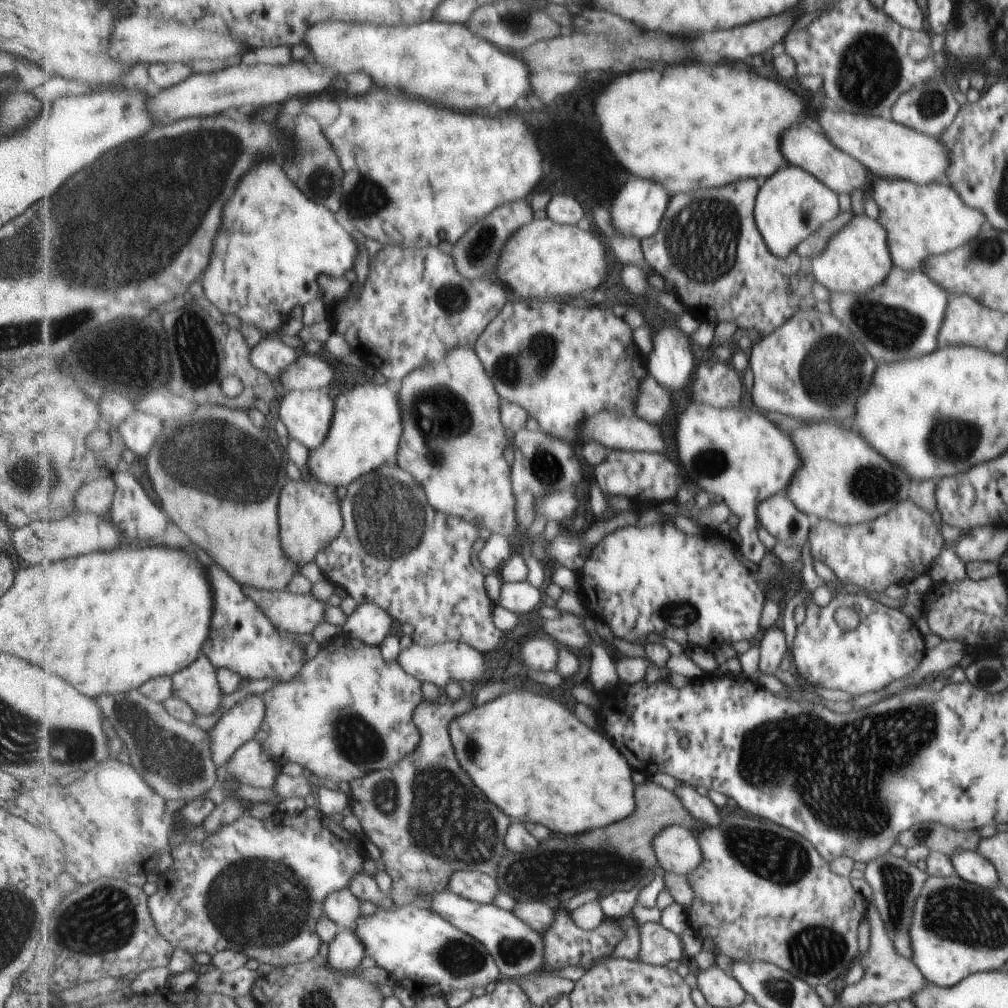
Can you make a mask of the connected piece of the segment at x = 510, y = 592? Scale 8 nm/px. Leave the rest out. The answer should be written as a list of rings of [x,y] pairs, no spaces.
[[[529,582],[503,583],[498,605],[517,614],[533,612],[543,600],[543,594]]]

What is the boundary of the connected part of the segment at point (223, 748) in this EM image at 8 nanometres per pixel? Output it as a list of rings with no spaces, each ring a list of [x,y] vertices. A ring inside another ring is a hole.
[[[264,694],[247,696],[231,707],[209,730],[216,765],[226,765],[239,746],[256,738],[266,715]]]

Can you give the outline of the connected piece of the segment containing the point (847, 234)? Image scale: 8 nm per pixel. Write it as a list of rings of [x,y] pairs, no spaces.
[[[840,212],[839,215],[825,221],[821,232],[815,234],[823,240],[822,253],[810,260],[811,275],[828,291],[863,294],[880,286],[893,268],[887,250],[885,231],[877,220],[866,215],[853,216],[852,212]]]

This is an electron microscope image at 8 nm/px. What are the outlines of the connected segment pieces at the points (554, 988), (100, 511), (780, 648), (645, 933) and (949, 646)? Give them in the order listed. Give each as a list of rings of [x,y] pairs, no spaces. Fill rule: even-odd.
[[[543,975],[534,980],[525,977],[520,981],[520,986],[528,994],[534,1005],[543,1006],[551,998],[561,996],[561,994],[565,994],[567,991],[570,992],[574,983],[567,978]]]
[[[113,475],[99,477],[90,483],[85,483],[78,489],[74,503],[77,504],[77,514],[91,512],[101,517],[108,516],[112,510],[117,494],[117,482]]]
[[[778,622],[763,630],[756,640],[758,643],[759,670],[765,675],[771,675],[778,667],[781,658],[787,652],[784,634],[777,627]]]
[[[647,921],[639,926],[639,961],[665,966],[669,960],[685,958],[683,942],[677,932],[670,930],[663,921]]]
[[[958,640],[941,641],[937,646],[925,650],[925,656],[921,658],[919,664],[897,680],[893,680],[887,686],[881,688],[875,695],[878,698],[888,698],[892,694],[902,690],[904,687],[922,685],[923,678],[927,675],[936,676],[938,672],[944,672],[949,668],[957,667],[957,662],[965,653],[964,644]]]

